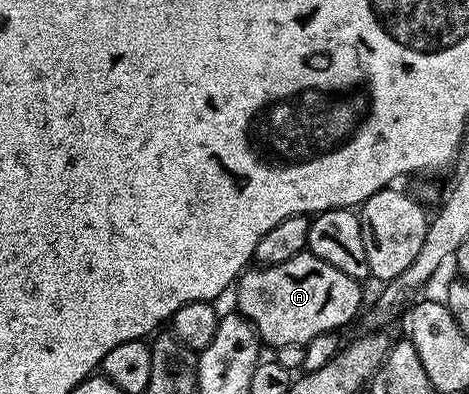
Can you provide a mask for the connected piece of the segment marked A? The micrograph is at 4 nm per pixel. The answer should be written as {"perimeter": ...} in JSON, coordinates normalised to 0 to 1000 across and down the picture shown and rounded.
{"perimeter":[[[650,637],[627,647],[627,657],[610,657],[610,668],[522,683],[499,723],[501,782],[544,830],[546,853],[565,878],[610,871],[650,878],[661,860],[725,840],[731,825],[770,802],[776,744],[768,723],[761,706]]]}

